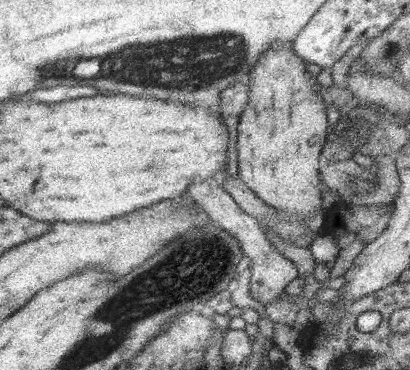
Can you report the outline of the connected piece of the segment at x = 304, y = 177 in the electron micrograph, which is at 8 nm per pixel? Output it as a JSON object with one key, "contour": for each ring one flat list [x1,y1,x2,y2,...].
{"contour":[[294,41,274,45,258,59,248,78,249,102,238,123,236,138,236,154,238,154,238,174,248,188,270,207,275,208,281,216,278,220,263,224,265,231,274,230,284,239,308,234,313,230,305,227,301,220,321,212,322,182,320,180,318,162,326,142,328,130,327,108,323,98,315,90,316,79,306,71,305,64,294,51]]}

